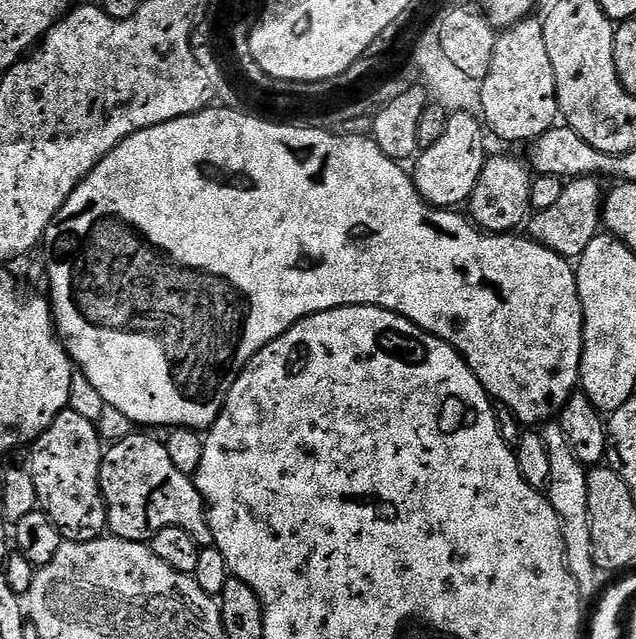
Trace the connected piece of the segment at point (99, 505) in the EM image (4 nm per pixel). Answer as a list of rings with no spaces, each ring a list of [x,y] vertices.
[[[67,408],[58,414],[52,425],[38,437],[30,452],[28,469],[36,484],[39,507],[45,510],[46,515],[54,521],[56,528],[62,532],[63,539],[67,542],[91,542],[103,537],[108,530],[106,501],[102,499],[102,489],[98,477],[100,476],[104,443],[98,437],[97,425],[86,420],[84,416],[78,415],[71,408]]]

